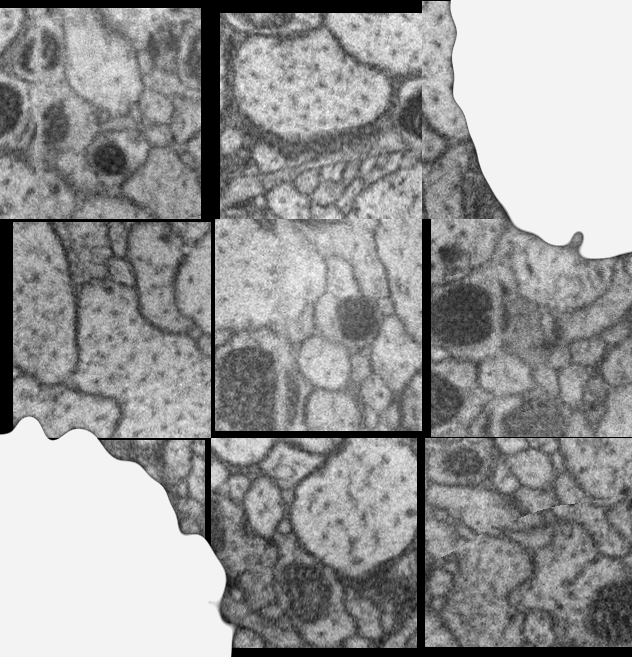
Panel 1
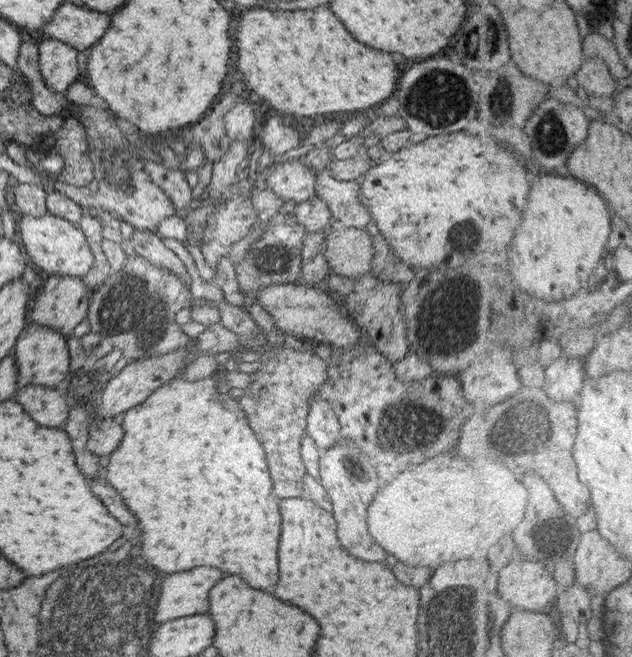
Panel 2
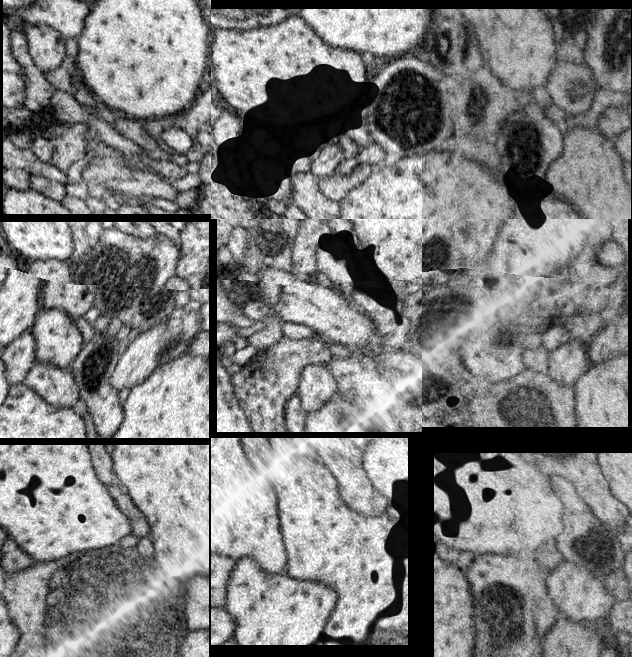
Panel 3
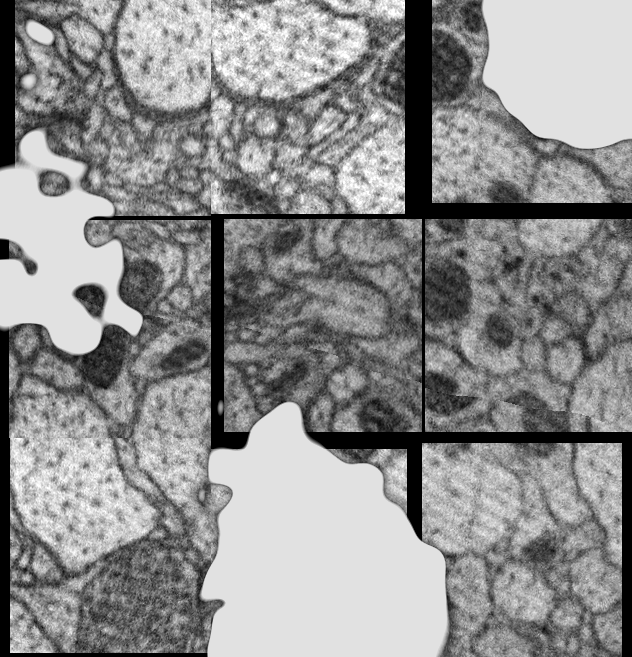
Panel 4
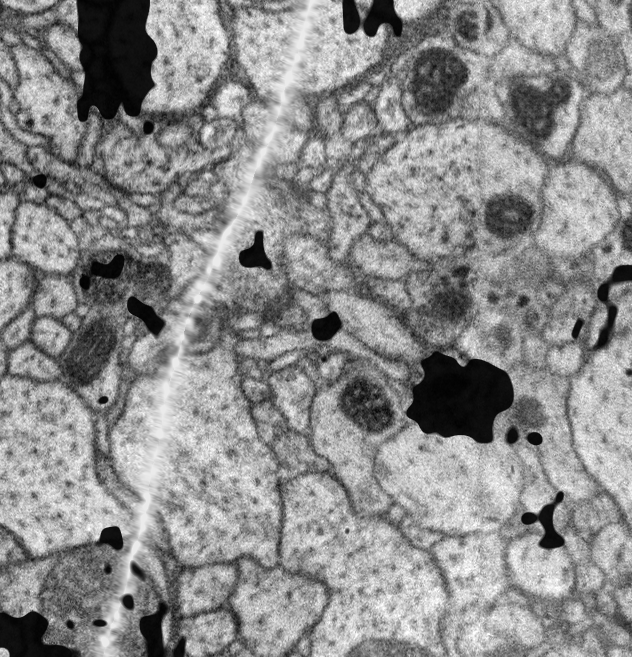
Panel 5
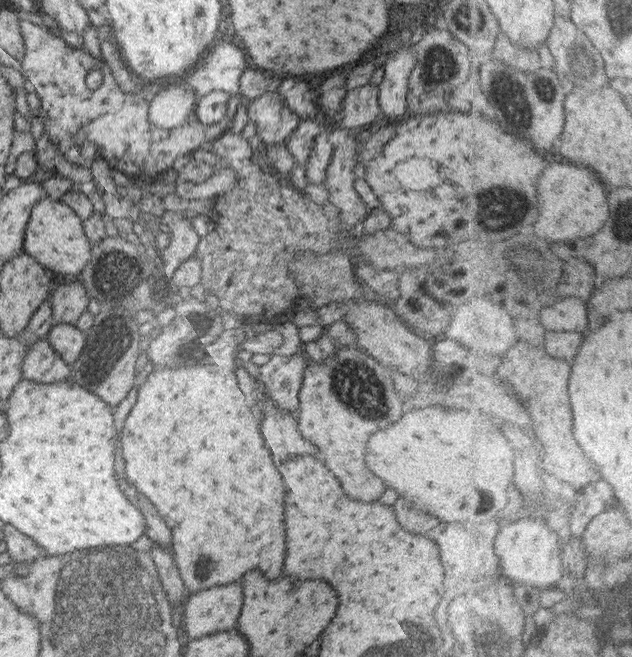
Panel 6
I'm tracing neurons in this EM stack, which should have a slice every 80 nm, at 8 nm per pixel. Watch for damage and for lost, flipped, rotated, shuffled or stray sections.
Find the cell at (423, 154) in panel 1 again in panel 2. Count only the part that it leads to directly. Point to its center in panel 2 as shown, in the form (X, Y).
(2, 574)

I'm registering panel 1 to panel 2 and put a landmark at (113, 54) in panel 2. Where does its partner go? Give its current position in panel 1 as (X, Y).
(320, 490)

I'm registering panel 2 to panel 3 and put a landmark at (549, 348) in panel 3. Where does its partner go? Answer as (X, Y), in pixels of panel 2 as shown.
(547, 357)

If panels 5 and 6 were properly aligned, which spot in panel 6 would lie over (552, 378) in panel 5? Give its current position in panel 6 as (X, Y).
(551, 368)

